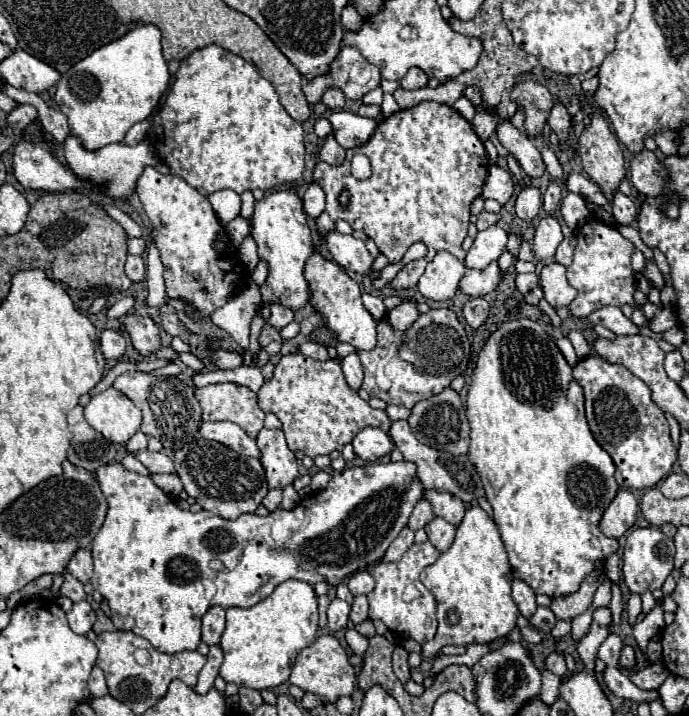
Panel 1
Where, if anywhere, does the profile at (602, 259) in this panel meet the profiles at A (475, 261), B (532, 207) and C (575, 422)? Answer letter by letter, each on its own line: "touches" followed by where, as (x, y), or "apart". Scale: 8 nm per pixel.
A: apart
B: apart
C: apart

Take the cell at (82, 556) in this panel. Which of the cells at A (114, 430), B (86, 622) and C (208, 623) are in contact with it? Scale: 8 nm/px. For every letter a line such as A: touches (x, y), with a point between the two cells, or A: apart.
A: apart
B: apart
C: apart

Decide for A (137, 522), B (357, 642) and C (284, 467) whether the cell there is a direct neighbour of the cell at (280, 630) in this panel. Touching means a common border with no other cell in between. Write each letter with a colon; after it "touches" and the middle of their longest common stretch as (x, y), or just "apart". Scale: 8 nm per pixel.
A: touches (271, 593)
B: apart
C: apart

